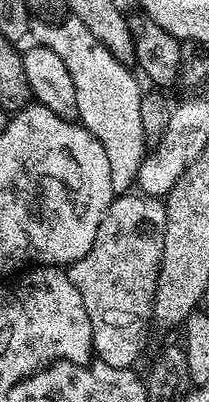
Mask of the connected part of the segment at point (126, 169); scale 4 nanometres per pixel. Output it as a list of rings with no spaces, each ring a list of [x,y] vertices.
[[[67,17],[57,23],[32,18],[29,35],[38,46],[53,49],[53,53],[65,61],[65,69],[69,69],[69,77],[73,77],[73,89],[77,93],[78,122],[87,127],[101,145],[105,145],[109,177],[113,180],[115,192],[130,192],[136,186],[135,178],[141,169],[141,161],[149,150],[141,129],[144,92],[139,89],[140,80],[136,72],[131,72],[132,68],[119,61],[77,18]]]

